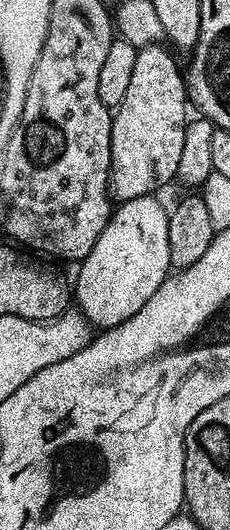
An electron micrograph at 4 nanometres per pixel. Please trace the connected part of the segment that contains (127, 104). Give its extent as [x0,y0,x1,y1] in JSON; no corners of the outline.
[111,44,187,200]

